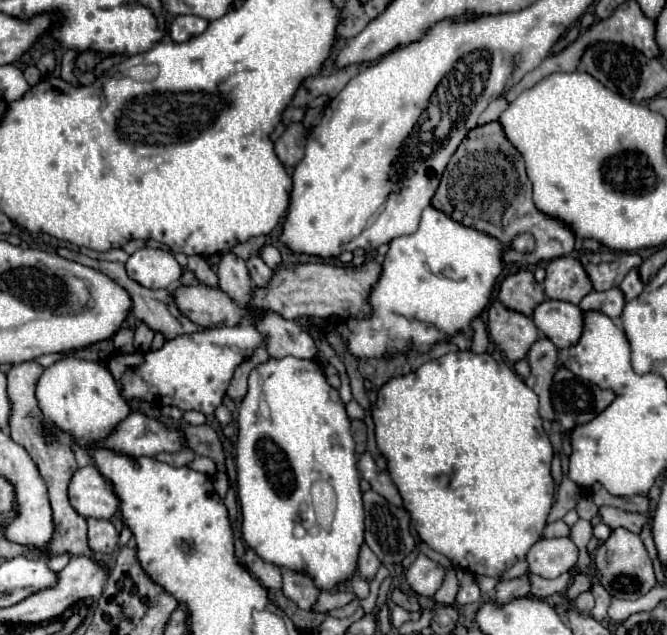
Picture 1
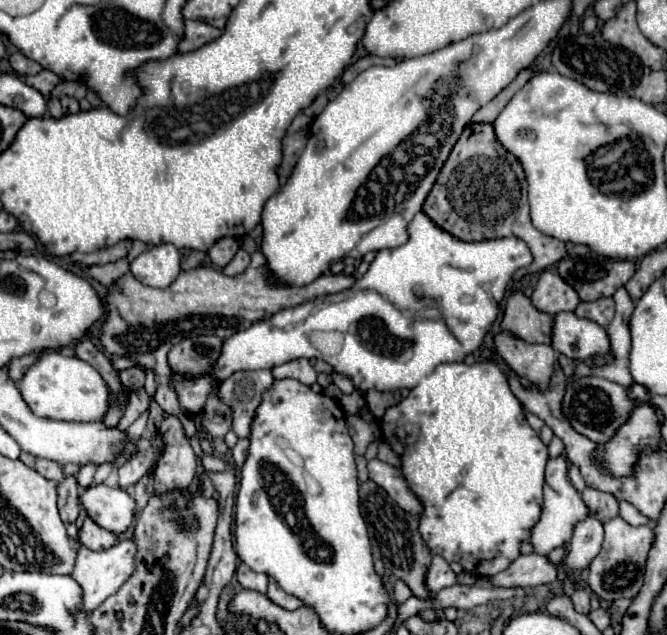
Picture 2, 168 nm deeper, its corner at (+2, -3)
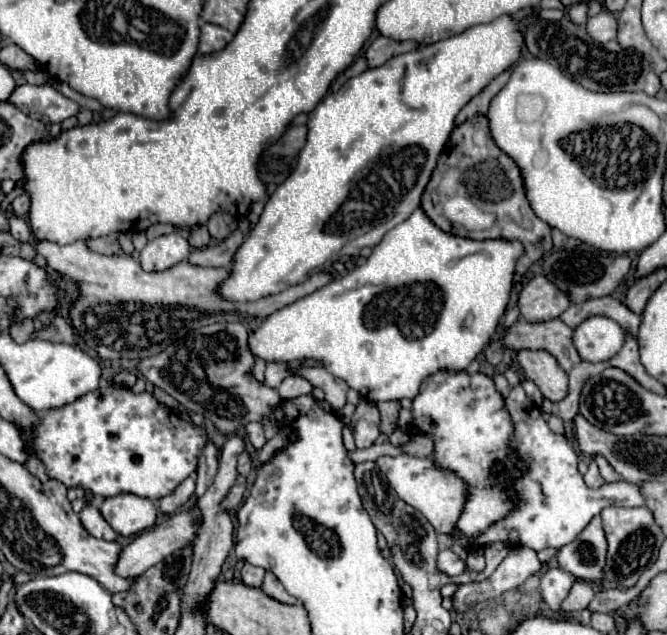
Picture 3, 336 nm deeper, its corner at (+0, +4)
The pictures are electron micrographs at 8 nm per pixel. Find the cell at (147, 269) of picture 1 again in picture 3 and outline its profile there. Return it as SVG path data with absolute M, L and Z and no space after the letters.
M170 233L162 235L154 241L150 241L138 255L138 261L142 269L158 271L158 269L170 269L170 265L178 265L178 261L188 259L190 245L184 237Z

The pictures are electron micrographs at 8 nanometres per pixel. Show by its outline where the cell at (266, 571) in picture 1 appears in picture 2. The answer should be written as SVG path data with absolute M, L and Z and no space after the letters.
M240 564L236 570L236 578L240 582L242 588L246 590L256 590L260 594L266 594L266 586L268 586L268 576L252 572L246 564Z

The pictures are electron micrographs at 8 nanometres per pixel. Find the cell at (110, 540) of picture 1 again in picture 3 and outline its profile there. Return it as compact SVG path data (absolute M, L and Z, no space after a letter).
M88 505L80 511L80 523L84 525L84 529L96 537L96 539L106 539L106 541L116 541L116 533L114 529L104 521L104 517L100 515L100 511L94 505Z

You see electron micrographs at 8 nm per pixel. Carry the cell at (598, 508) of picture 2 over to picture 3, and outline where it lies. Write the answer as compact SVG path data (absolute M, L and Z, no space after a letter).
M592 461L592 463L588 465L588 473L584 475L584 481L586 481L586 485L592 487L592 489L598 489L598 487L604 485L604 479L600 477L600 471L598 471L596 461Z

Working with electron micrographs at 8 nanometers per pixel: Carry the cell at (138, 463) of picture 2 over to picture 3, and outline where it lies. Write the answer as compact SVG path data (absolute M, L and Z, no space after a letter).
M104 385L98 391L76 399L72 405L42 413L34 451L44 461L48 477L58 479L68 487L82 485L98 497L134 493L148 499L160 499L196 471L198 455L206 441L208 435L202 427L184 423L172 409L158 403L154 395L132 393L118 385Z

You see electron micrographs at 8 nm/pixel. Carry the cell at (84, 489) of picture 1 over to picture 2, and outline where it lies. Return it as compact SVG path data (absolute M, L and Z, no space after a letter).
M94 484L80 496L88 516L112 534L126 532L136 520L136 500L122 488Z

